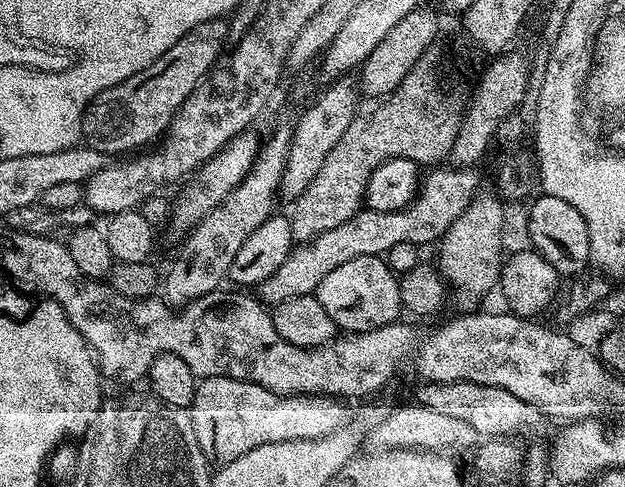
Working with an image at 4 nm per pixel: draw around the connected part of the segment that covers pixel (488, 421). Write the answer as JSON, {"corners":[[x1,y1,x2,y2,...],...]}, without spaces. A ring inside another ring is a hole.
{"corners":[[444,381,442,383,420,384,418,404,429,407,433,411,441,411,441,415,462,419,473,425,483,439,507,439,519,435,522,429,535,425,541,418,540,410,530,405,525,399,517,399,517,395,509,395,501,387,478,385,472,381]]}

